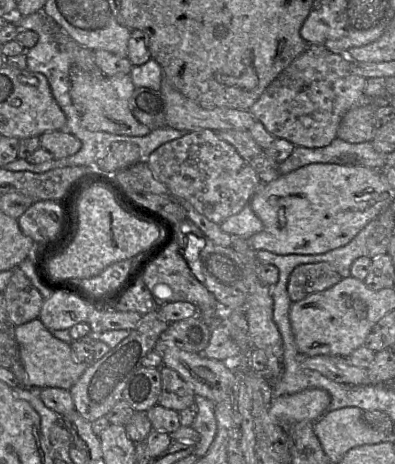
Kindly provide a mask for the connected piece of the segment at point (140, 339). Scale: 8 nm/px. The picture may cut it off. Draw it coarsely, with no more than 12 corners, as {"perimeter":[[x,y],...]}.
{"perimeter":[[157,312],[70,388],[89,422],[105,417],[169,323]]}

